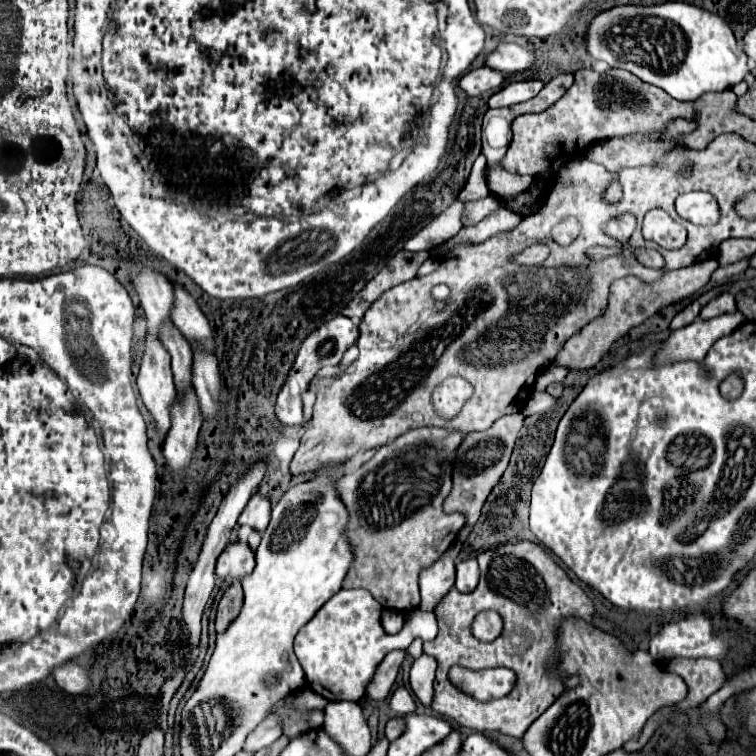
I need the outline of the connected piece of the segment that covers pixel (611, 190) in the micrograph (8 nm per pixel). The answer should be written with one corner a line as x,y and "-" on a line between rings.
613,180
613,182
607,186
603,198
605,198
605,202
609,202
609,204
617,204
617,202
621,200
621,186
619,186
617,180

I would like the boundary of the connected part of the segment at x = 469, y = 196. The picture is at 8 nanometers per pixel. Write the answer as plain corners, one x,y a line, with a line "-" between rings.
481,154
475,164
473,164
473,170
471,170
471,176
465,184
465,188
459,192
459,200
461,202
469,202
469,200
479,200
479,198
485,198
491,194
491,190
485,188
485,178
483,178
483,170
485,170
487,162
485,162
485,156

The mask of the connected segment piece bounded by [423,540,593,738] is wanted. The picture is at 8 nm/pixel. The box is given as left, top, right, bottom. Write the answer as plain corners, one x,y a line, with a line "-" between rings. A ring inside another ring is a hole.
523,540
481,552
477,562
481,570
477,588
471,594
449,590
435,606
439,634
435,640
423,642
423,654
437,660
433,710
473,732
499,732
521,738
531,722
539,718
565,690
563,678
551,670
561,622
573,616
591,624
593,602
535,542
-
481,610
497,610
505,622
501,636
493,642
479,642
471,634
471,622
-
455,664
471,670
495,666
511,668
517,674
515,688
503,698
477,702
449,682
447,672

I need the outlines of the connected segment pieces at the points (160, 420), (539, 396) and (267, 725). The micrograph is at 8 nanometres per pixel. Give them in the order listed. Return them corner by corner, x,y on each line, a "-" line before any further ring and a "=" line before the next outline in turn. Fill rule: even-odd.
149,330
145,334
145,350
143,350
141,368
139,368
139,374
137,374
137,388
139,388
139,394
141,394
147,410
151,412
151,416
157,422
157,430
165,436
167,430
171,428
169,412
171,412
171,404
173,404
177,394
175,394
175,384
173,384
169,352
165,350
165,346
163,346
163,342
159,338
153,338
153,334
149,334
=
533,392
523,408
523,414
525,416
531,416
531,414
543,414
547,412
551,406
555,404
555,398
551,398
547,392
=
271,714
271,716
267,716
267,718
247,736
243,750
257,752
257,750
267,748
269,744
273,744
279,736
281,736
281,718
275,716
275,714

